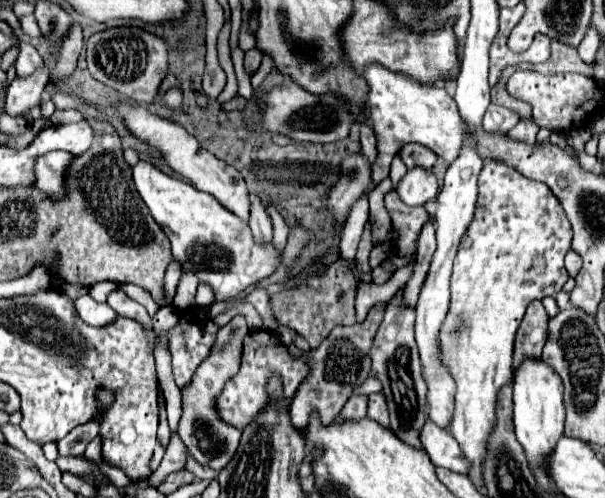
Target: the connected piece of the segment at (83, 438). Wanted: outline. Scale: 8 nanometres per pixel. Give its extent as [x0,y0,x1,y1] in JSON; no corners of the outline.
[58,422,98,456]

